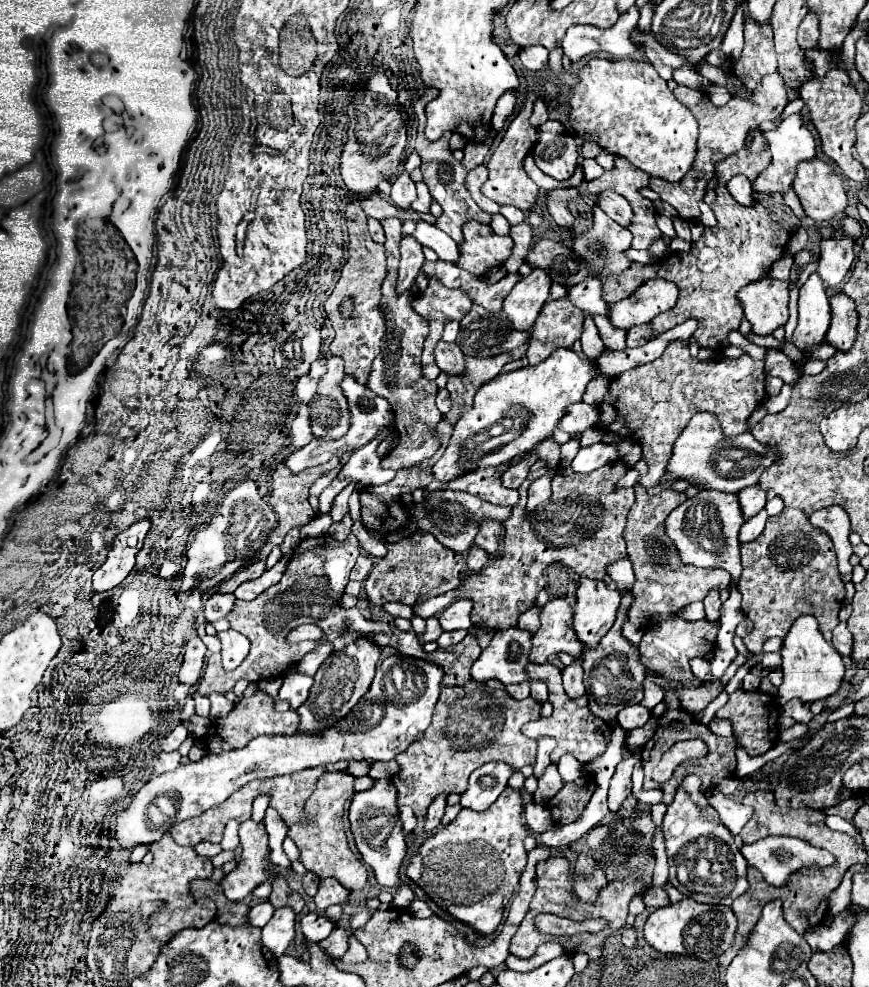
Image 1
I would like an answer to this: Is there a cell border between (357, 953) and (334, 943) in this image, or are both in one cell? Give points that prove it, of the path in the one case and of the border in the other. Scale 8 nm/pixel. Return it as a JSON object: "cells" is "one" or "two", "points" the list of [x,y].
{"cells":"two","points":[[341,960],[341,957],[343,957],[343,955],[347,952],[348,940],[350,935]]}

